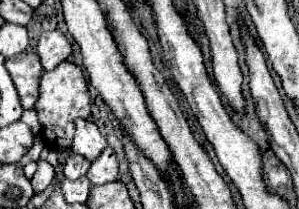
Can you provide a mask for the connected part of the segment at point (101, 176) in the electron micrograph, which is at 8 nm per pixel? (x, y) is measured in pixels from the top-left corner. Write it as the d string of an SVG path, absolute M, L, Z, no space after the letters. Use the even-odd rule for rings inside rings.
M110 147L100 155L100 159L92 161L92 167L86 173L86 177L92 185L106 185L118 179L118 161Z

